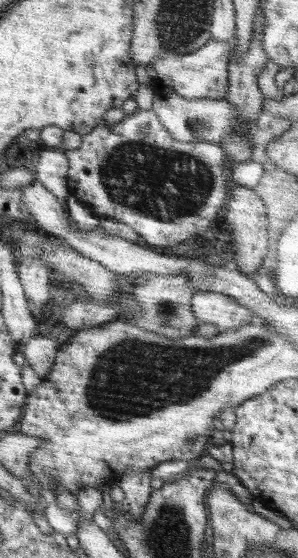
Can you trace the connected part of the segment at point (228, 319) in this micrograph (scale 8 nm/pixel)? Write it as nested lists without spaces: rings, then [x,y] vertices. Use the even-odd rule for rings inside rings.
[[[197,291],[192,297],[191,308],[201,324],[214,324],[220,331],[236,330],[255,318],[254,312],[246,306],[216,291]]]

